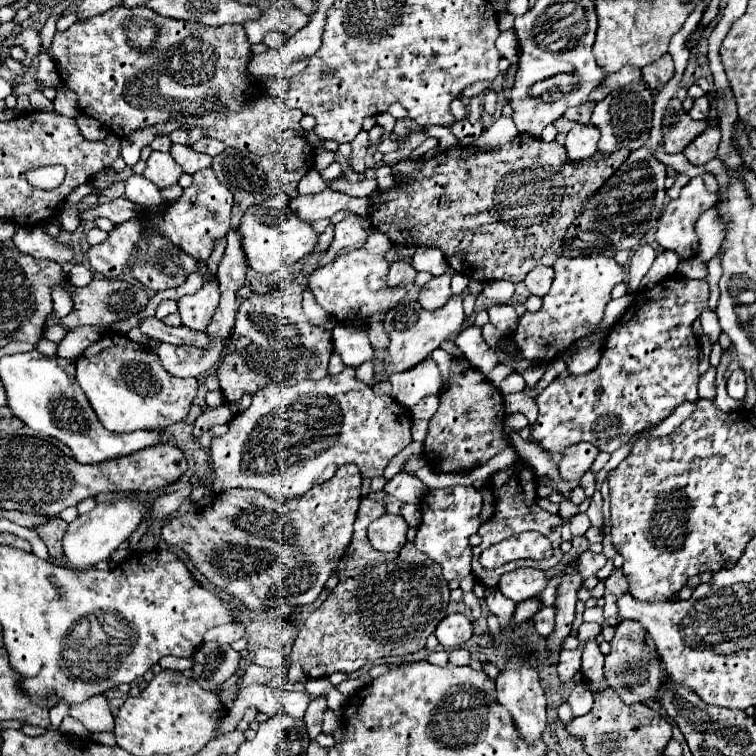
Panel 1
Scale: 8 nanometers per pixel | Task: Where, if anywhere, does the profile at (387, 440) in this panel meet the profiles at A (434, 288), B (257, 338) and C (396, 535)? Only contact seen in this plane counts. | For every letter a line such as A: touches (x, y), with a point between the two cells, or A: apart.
A: apart
B: touches (290, 383)
C: apart

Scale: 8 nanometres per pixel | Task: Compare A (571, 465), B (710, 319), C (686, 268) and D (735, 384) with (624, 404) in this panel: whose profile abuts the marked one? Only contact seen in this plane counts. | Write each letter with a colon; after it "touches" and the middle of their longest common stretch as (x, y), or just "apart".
A: touches (580, 441)
B: touches (700, 310)
C: touches (688, 278)
D: apart

